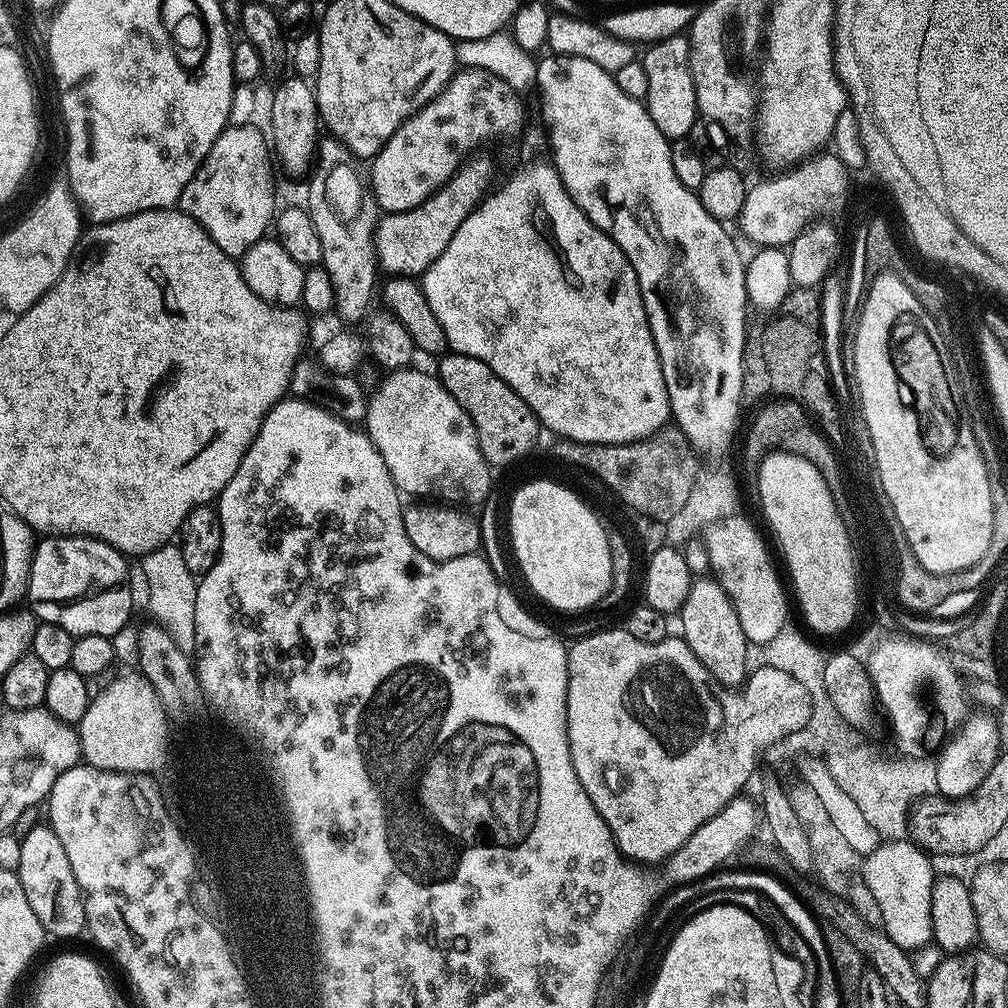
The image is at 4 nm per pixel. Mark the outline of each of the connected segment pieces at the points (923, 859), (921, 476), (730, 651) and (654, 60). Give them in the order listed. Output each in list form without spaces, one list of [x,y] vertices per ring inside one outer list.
[[[885,839],[862,860],[862,871],[866,886],[881,911],[882,929],[889,938],[905,950],[920,948],[932,940],[932,915],[929,894],[932,889],[934,871],[928,865],[929,853],[911,839]]]
[[[892,271],[881,272],[879,276],[871,277],[858,315],[860,315],[860,321],[857,322],[856,333],[854,333],[852,362],[855,368],[854,382],[856,382],[857,390],[860,391],[858,411],[865,418],[872,439],[873,451],[877,456],[877,468],[881,474],[882,487],[890,500],[890,505],[894,508],[898,522],[901,523],[906,540],[913,548],[914,557],[920,565],[931,572],[957,572],[974,566],[974,562],[978,562],[978,558],[986,554],[986,546],[990,546],[990,534],[992,533],[990,482],[987,478],[987,468],[980,468],[982,457],[976,456],[976,444],[972,444],[972,436],[968,436],[968,424],[964,424],[964,420],[956,420],[956,408],[952,408],[951,396],[948,395],[947,385],[943,382],[942,362],[936,354],[936,348],[933,348],[933,340],[938,337],[935,329],[932,328],[931,320],[906,283]]]
[[[703,577],[695,579],[688,591],[680,616],[684,619],[684,640],[694,651],[695,656],[716,681],[723,687],[741,687],[747,679],[749,641],[745,638],[737,612],[729,602],[725,590],[714,578]]]
[[[679,34],[659,40],[645,47],[642,63],[646,70],[649,87],[646,107],[654,126],[662,130],[669,141],[682,140],[689,135],[691,127],[698,119],[694,78],[690,74],[690,46],[687,35]]]

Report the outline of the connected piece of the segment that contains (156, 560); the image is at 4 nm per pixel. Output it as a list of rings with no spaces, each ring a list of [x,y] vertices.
[[[169,542],[142,557],[144,580],[148,583],[148,612],[157,620],[159,627],[167,632],[178,650],[195,653],[194,602],[196,601],[197,577],[186,566],[179,543]]]

